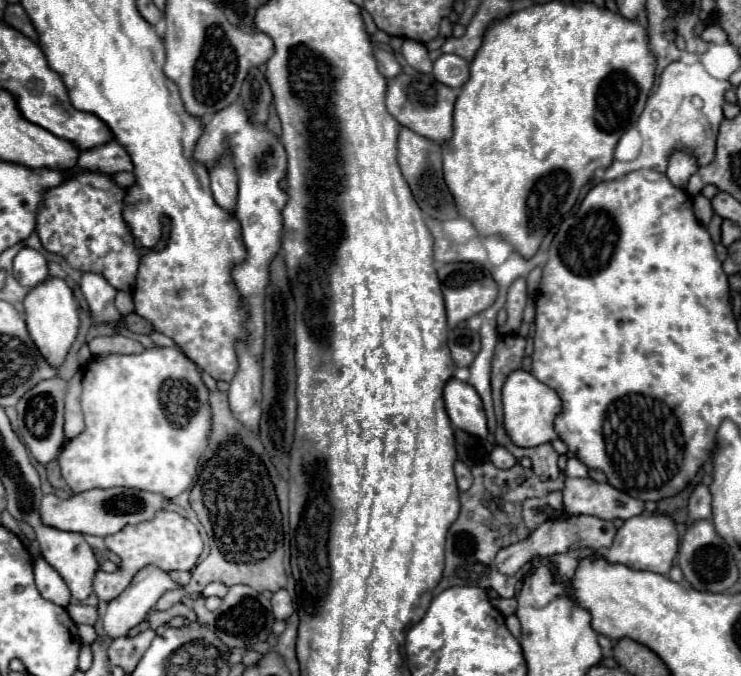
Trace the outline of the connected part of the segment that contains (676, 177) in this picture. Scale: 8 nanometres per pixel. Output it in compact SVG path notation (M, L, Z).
M675 152L669 160L669 168L667 168L667 178L671 180L673 186L677 188L685 188L689 182L689 176L697 170L697 160L685 152Z

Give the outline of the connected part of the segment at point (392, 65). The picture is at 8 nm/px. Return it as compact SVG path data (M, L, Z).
M375 48L375 60L377 60L377 66L379 66L379 72L385 76L385 78L393 78L401 72L401 66L397 64L393 52L387 52L387 50L381 50L381 48Z

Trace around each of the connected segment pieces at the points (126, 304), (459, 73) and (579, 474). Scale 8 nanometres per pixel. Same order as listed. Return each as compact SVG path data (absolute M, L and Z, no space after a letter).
M119 292L117 298L115 298L115 306L119 308L119 312L121 312L123 316L131 314L131 312L135 310L135 306L133 306L133 296L131 296L129 292Z
M441 54L433 62L433 76L451 88L461 88L469 78L469 64L457 54Z
M569 458L569 460L567 460L567 470L565 470L567 476L571 476L571 478L585 478L587 472L589 472L589 470L587 470L577 458Z

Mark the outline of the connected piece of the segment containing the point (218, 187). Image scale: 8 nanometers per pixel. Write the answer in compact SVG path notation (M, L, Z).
M225 156L219 166L215 166L211 172L211 192L215 202L227 210L229 214L235 212L235 202L237 202L237 174L233 170L231 158Z

